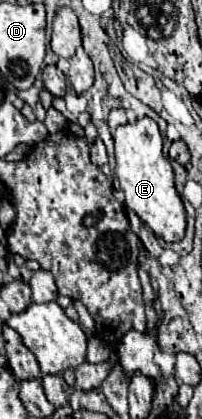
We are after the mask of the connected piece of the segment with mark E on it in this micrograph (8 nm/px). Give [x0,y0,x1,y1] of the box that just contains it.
[114,117,186,243]

